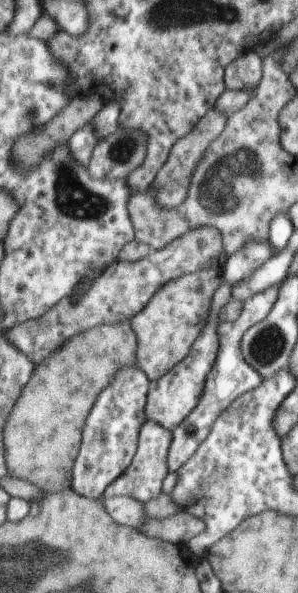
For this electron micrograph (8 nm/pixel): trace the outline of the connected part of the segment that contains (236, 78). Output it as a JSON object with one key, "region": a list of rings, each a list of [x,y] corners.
{"region":[[[255,50],[237,57],[224,73],[224,83],[229,90],[254,91],[262,80],[263,59]]]}

